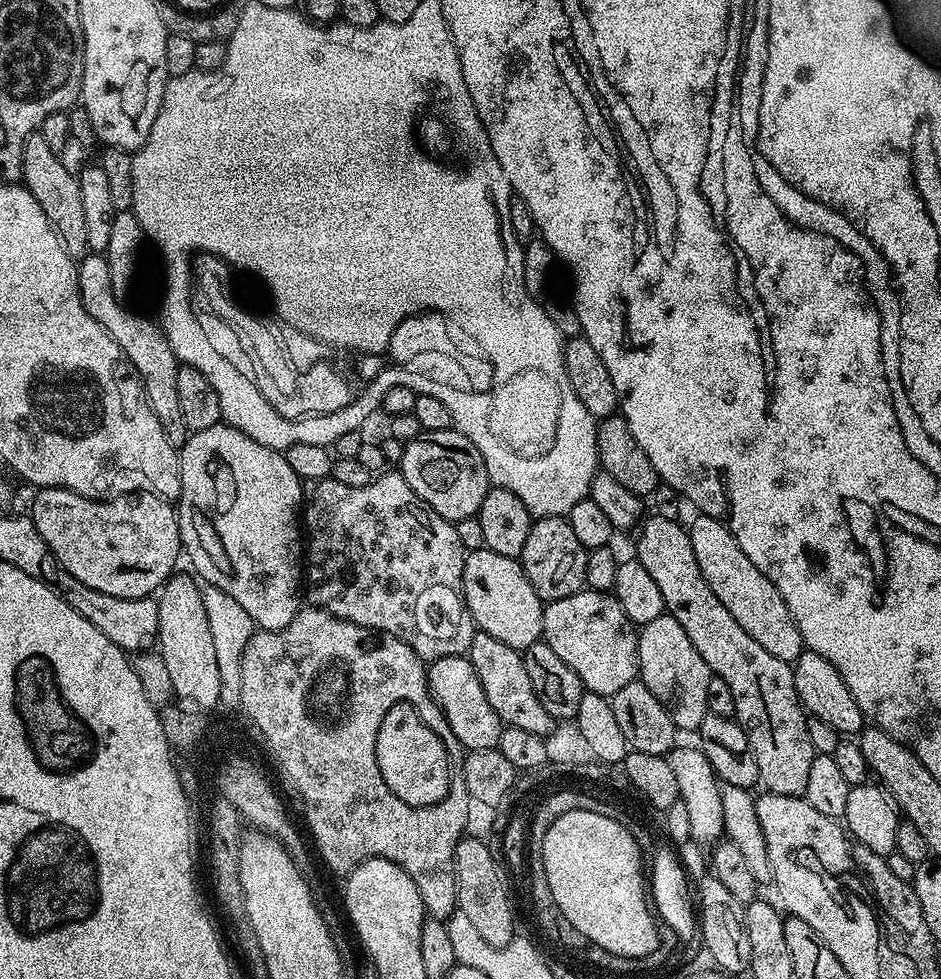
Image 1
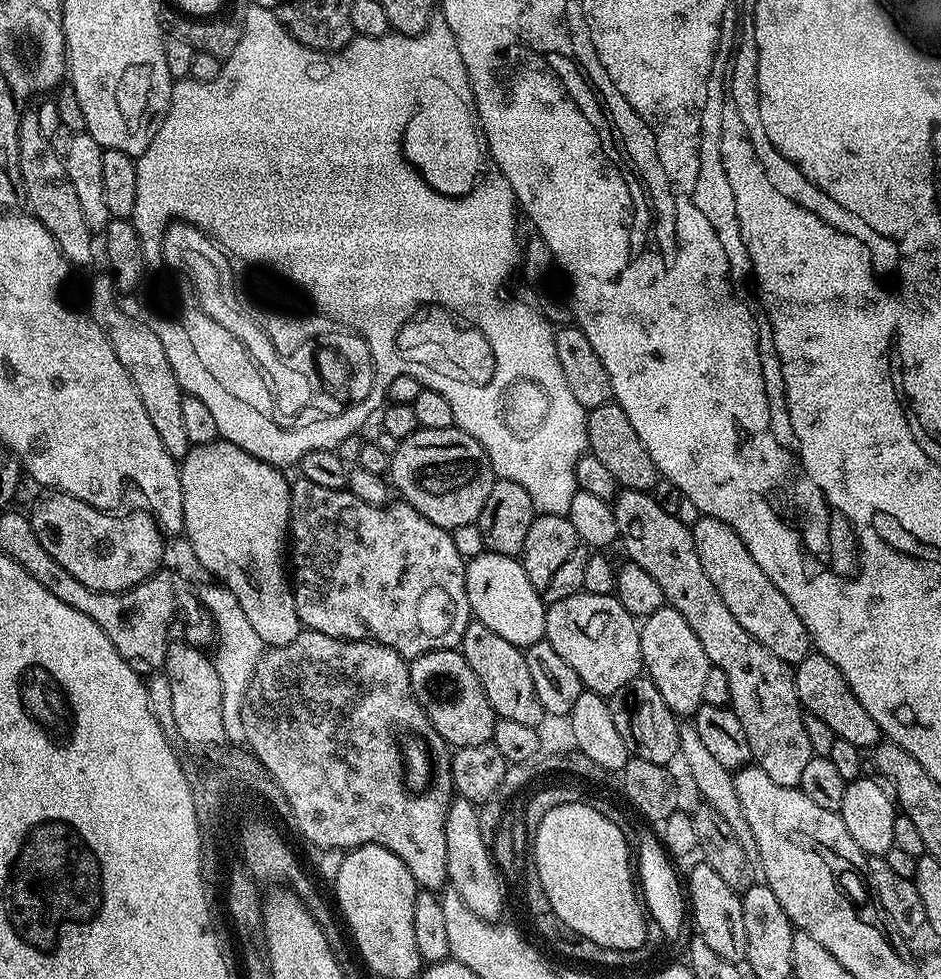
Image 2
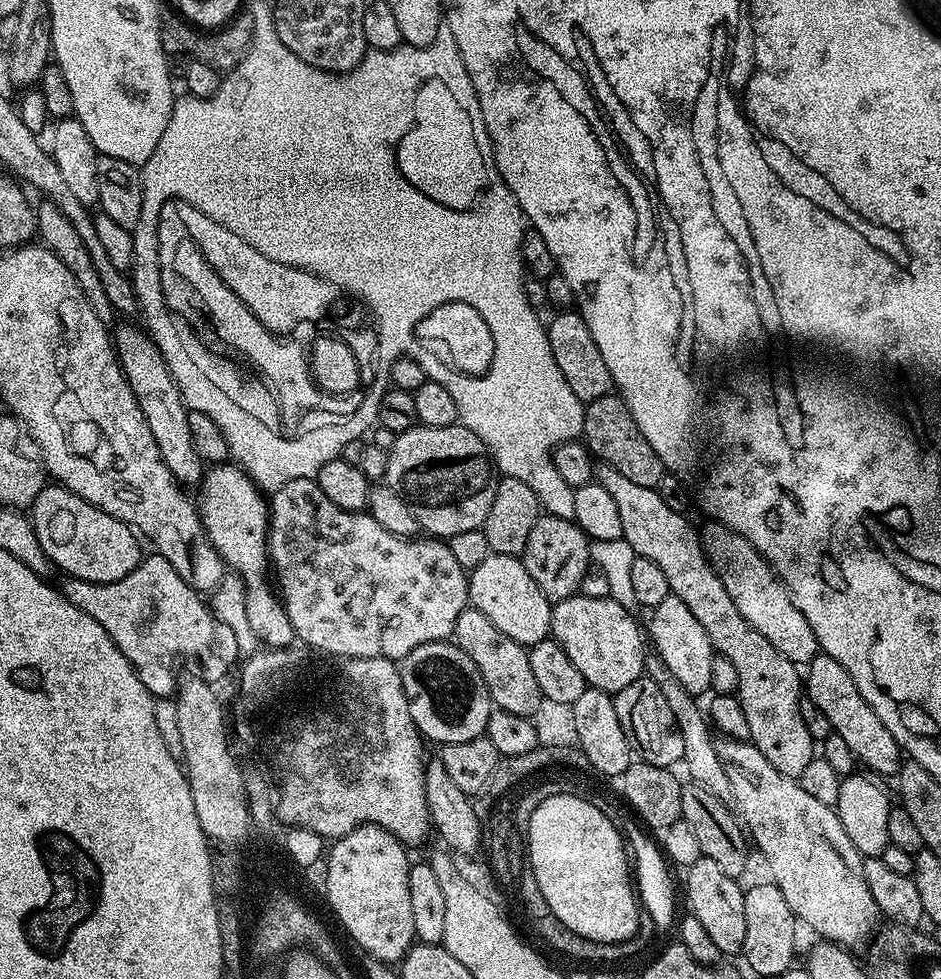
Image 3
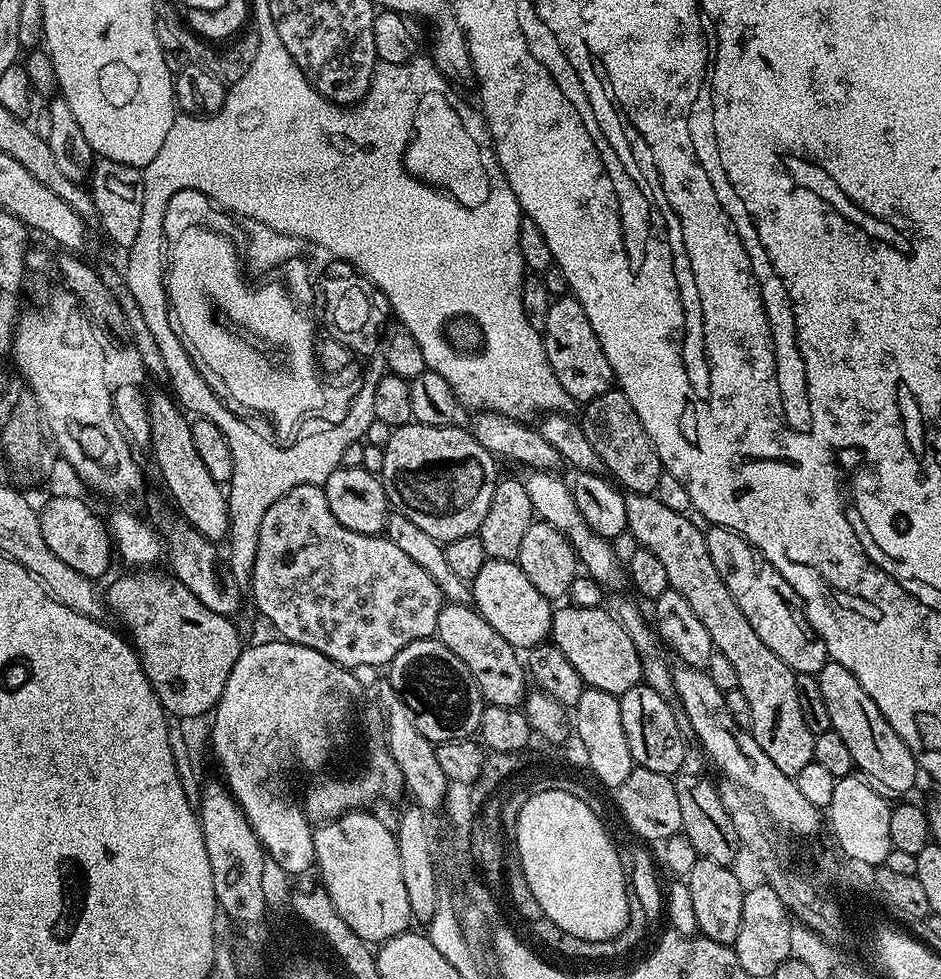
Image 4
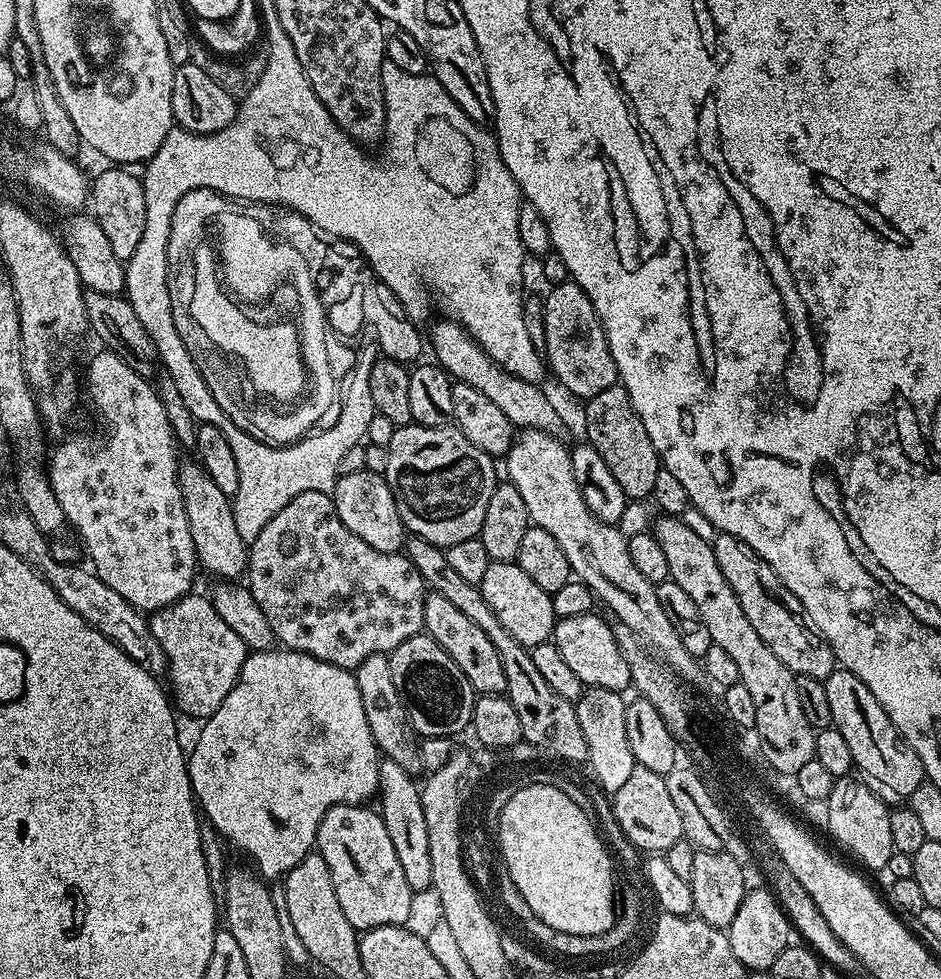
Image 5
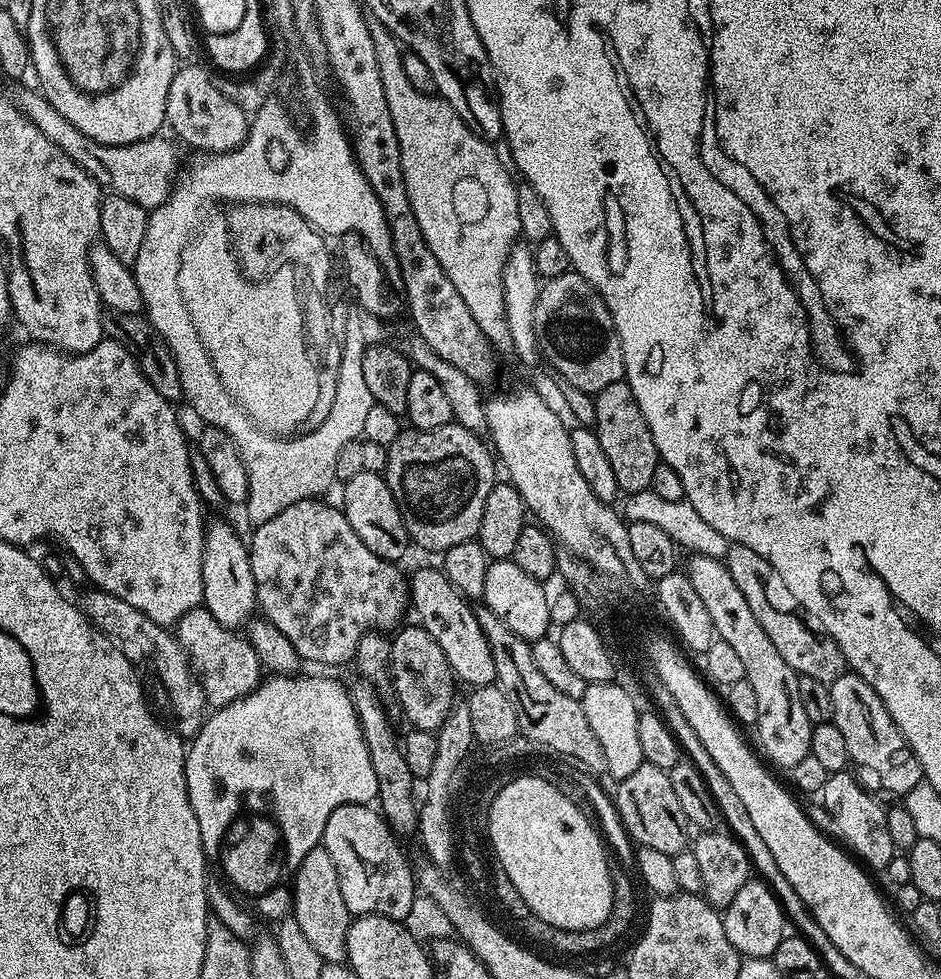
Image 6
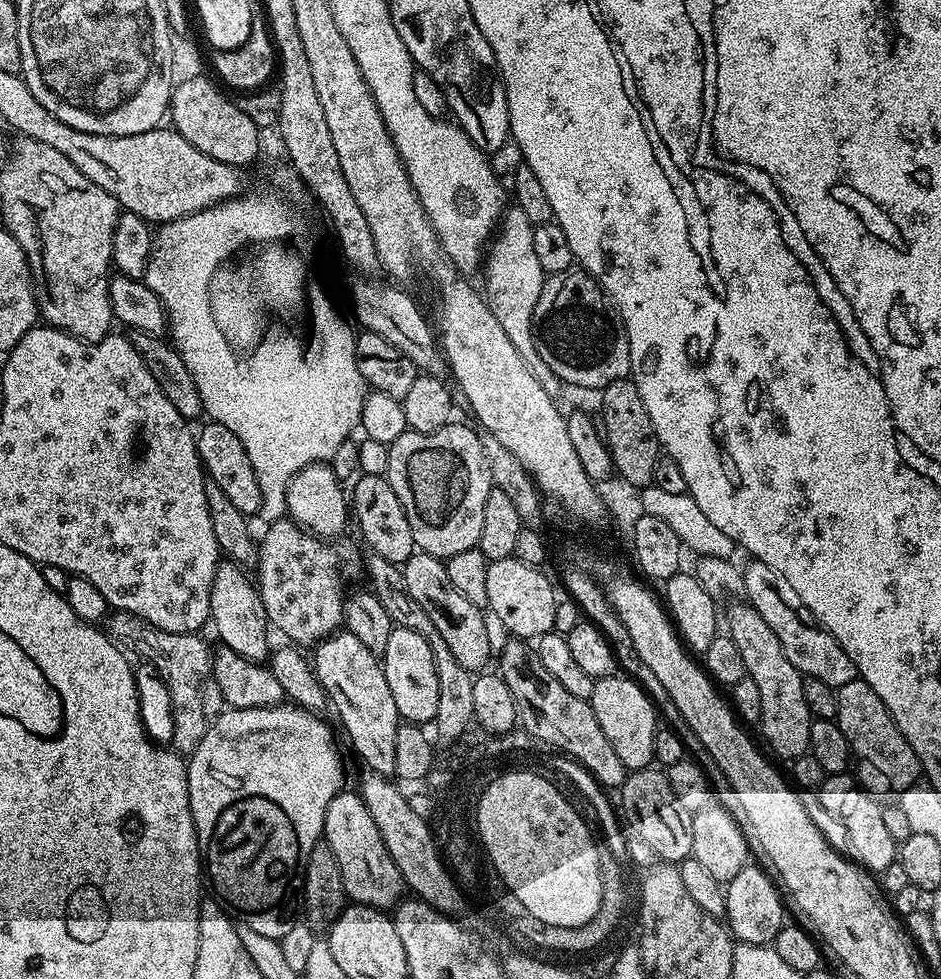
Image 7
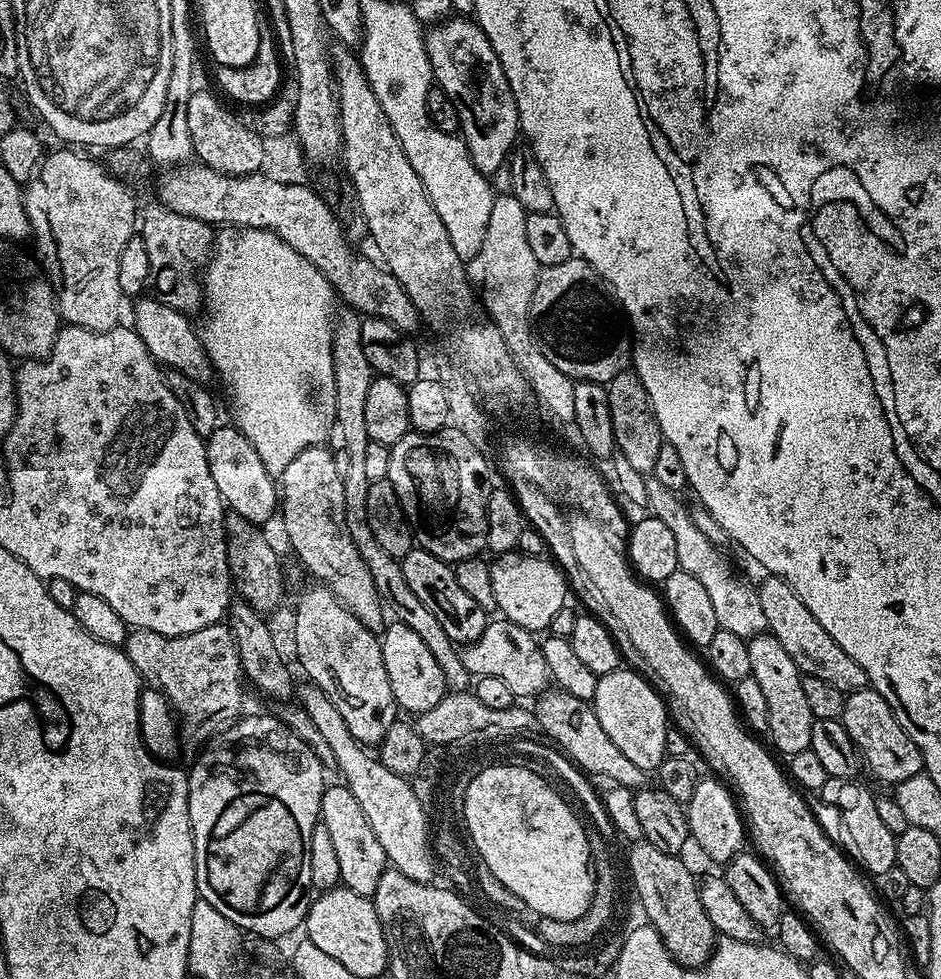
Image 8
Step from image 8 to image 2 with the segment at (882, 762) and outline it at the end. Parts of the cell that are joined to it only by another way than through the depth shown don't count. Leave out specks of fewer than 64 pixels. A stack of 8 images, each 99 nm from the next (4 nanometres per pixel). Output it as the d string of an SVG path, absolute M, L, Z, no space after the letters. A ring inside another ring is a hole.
M813 650L806 658L802 658L800 664L795 665L794 675L801 708L807 715L822 718L822 722L826 722L826 726L834 730L838 740L851 742L862 750L875 749L876 745L881 743L882 733L878 722L874 722L874 718L866 714L866 706L862 706L862 702L854 698L854 690L850 690L842 670L838 670L838 666L830 662L830 658Z

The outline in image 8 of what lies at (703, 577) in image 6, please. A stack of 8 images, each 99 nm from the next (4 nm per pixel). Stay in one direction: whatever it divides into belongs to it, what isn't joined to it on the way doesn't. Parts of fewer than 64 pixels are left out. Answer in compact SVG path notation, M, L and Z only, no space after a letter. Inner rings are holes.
M771 634L752 637L748 640L748 649L751 675L754 682L758 682L758 687L766 698L766 707L770 710L770 726L767 735L772 736L771 747L777 753L784 752L785 757L810 748L813 718L810 714L810 705L806 703L806 693L802 691L800 667L794 662L794 658L790 658L790 654L786 654L782 642L778 642L778 638L774 638Z

